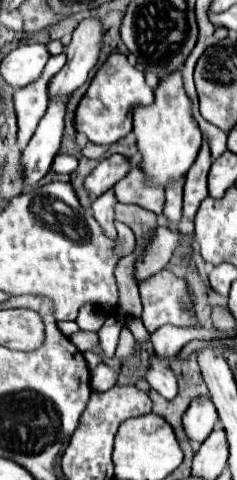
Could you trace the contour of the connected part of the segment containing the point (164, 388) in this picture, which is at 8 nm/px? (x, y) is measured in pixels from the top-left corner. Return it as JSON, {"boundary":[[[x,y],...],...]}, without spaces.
{"boundary":[[[151,356],[151,368],[147,372],[147,382],[153,390],[157,390],[163,398],[173,400],[177,396],[177,378],[171,372],[167,364],[163,364],[159,358]]]}

